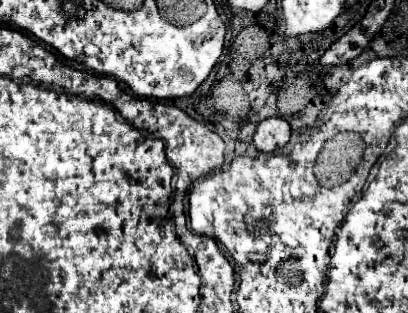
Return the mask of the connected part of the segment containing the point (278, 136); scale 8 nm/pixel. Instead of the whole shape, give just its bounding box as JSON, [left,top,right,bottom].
[254,118,290,152]

